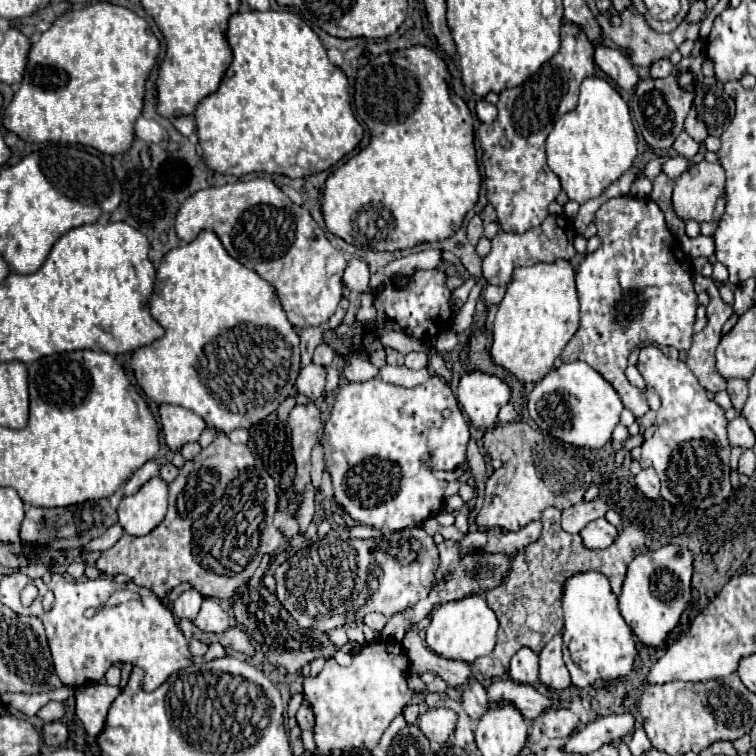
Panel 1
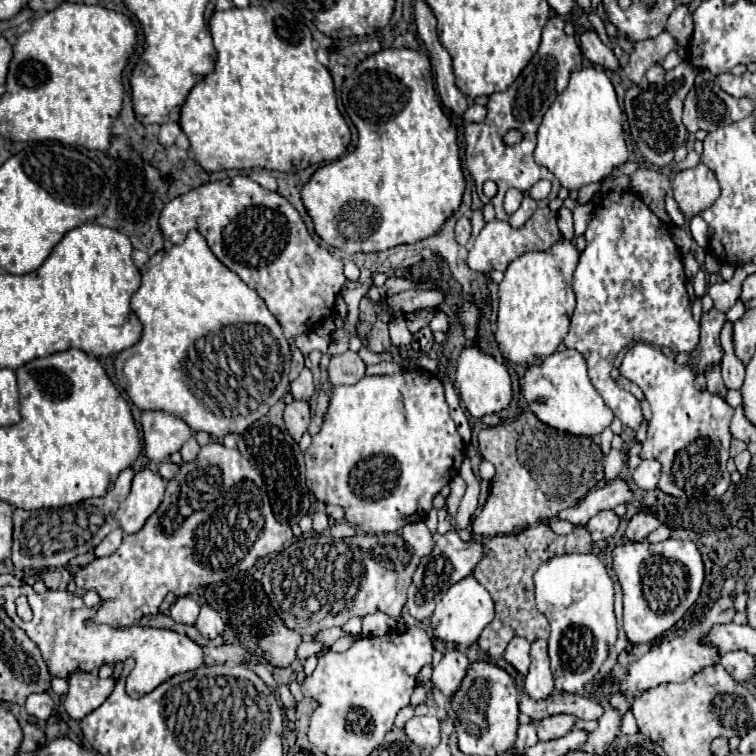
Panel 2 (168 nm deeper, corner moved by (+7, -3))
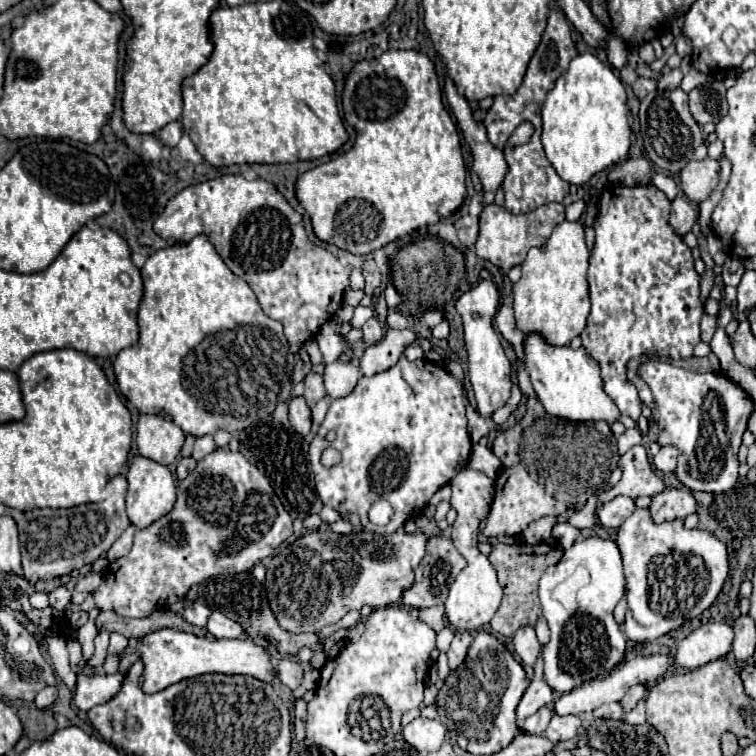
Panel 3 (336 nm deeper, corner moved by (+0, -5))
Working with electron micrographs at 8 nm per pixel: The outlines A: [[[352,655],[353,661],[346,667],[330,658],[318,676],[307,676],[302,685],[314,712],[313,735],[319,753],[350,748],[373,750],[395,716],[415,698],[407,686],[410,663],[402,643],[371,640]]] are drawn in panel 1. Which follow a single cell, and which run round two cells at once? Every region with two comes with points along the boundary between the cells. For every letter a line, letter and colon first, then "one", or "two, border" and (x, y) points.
A: one

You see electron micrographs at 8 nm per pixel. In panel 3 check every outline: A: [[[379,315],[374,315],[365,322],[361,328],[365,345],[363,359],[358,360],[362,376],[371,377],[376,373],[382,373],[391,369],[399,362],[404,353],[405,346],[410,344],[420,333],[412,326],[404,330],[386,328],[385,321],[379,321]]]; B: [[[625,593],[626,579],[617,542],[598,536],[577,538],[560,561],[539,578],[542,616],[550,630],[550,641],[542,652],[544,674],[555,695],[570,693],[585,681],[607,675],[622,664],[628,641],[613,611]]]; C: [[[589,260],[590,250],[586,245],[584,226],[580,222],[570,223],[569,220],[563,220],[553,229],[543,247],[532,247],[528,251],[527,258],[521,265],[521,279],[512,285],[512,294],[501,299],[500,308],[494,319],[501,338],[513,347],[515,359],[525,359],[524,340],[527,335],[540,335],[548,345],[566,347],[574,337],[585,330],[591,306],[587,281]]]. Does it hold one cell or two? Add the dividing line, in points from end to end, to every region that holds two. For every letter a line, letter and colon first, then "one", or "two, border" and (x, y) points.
A: two, border (386, 328), (382, 338), (377, 343), (365, 346)
B: one
C: two, border (511, 295), (514, 326), (524, 336)

